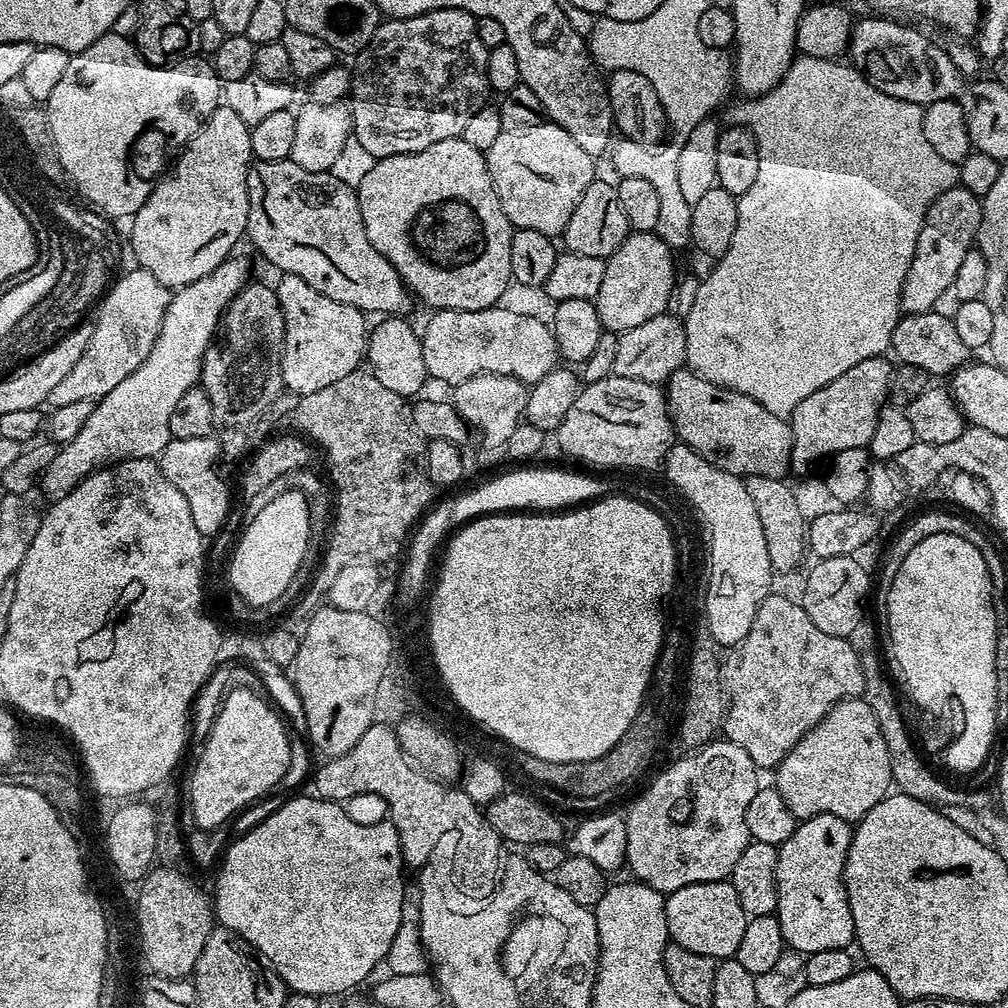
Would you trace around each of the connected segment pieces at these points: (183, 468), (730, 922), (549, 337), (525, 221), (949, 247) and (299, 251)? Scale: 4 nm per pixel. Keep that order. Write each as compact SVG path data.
M210 435L171 439L158 457L162 474L166 474L166 479L182 493L182 498L186 498L194 526L198 526L205 538L212 538L223 530L224 523L228 520L228 507L232 504L228 497L228 484L220 473L220 456L222 457L220 441L215 435Z
M731 881L692 883L669 893L664 904L669 939L673 943L715 960L735 957L749 919Z
M504 307L486 310L441 308L433 311L420 336L422 358L429 377L453 386L464 379L489 372L512 376L531 386L537 384L551 368L557 367L556 339L551 327L536 316L527 316L524 312Z
M551 122L498 134L486 159L498 202L502 202L502 210L513 229L538 230L538 234L553 238L563 237L574 206L578 206L586 186L598 176L597 161L579 148L562 126Z
M962 186L946 190L936 201L928 207L928 213L924 216L924 225L918 234L916 253L910 262L910 270L906 270L906 278L900 287L900 310L904 314L915 314L918 312L930 312L937 307L936 304L951 289L954 282L954 273L958 270L962 258L977 243L980 234L980 217L982 215L981 197L970 194Z
M292 159L278 162L262 162L256 160L248 172L248 211L247 239L277 268L277 273L297 276L306 282L306 286L314 286L318 294L326 294L326 298L334 298L334 302L342 302L346 306L354 306L358 311L384 312L385 317L400 318L414 305L414 297L402 282L402 278L374 246L370 246L370 238L366 238L366 226L362 222L362 210L356 197L356 188L346 182L338 182L331 172L315 172L302 170Z

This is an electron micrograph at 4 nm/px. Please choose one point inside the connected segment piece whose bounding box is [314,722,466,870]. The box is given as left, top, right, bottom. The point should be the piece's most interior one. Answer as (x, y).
(421, 809)

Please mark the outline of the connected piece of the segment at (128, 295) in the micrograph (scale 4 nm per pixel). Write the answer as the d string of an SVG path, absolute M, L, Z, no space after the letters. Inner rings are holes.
M144 268L123 273L104 293L95 309L96 320L92 324L90 346L86 346L86 354L82 354L74 370L70 370L70 374L66 374L66 378L62 378L62 382L50 390L47 407L71 406L79 400L95 402L110 394L118 382L130 378L130 374L134 374L134 370L146 362L171 301L170 289Z

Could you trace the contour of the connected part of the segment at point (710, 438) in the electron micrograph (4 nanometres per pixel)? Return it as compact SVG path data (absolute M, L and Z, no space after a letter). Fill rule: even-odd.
M685 366L666 381L668 412L679 443L690 446L706 462L741 478L757 476L784 480L792 467L792 429L782 416L770 414L766 406L729 388L706 382Z

